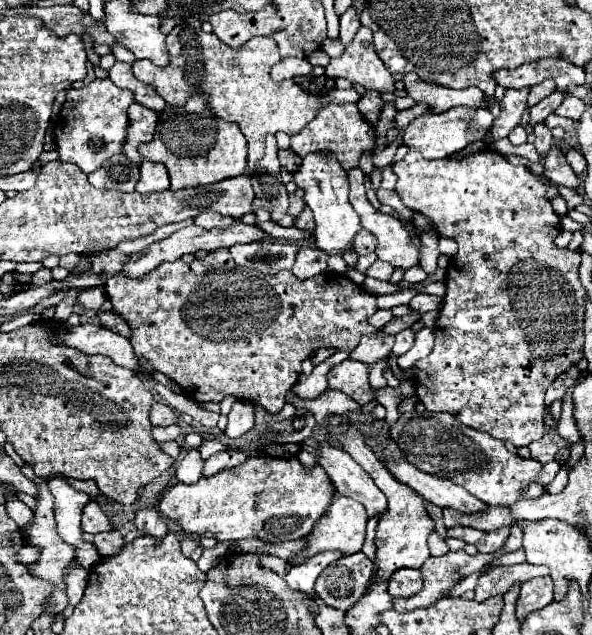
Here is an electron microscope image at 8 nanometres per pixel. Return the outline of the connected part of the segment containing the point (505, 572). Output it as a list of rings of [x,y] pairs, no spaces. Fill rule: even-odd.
[[[521,562],[513,566],[491,566],[477,580],[475,600],[483,602],[491,596],[505,594],[513,584],[531,580],[535,576],[549,576],[549,570],[545,570],[545,566],[535,566],[529,562]]]

